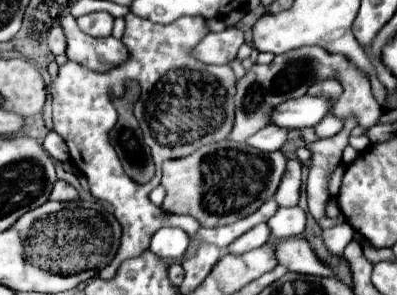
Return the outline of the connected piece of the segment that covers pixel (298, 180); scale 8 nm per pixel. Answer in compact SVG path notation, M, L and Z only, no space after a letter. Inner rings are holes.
M288 159L286 173L282 177L280 189L276 191L276 201L280 207L294 207L298 205L300 197L300 185L302 185L302 163L296 159Z

